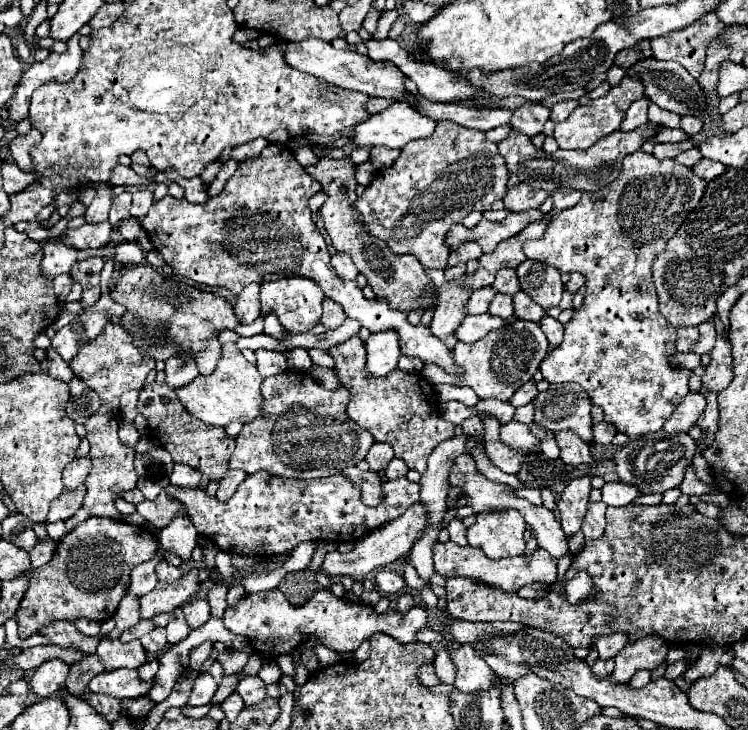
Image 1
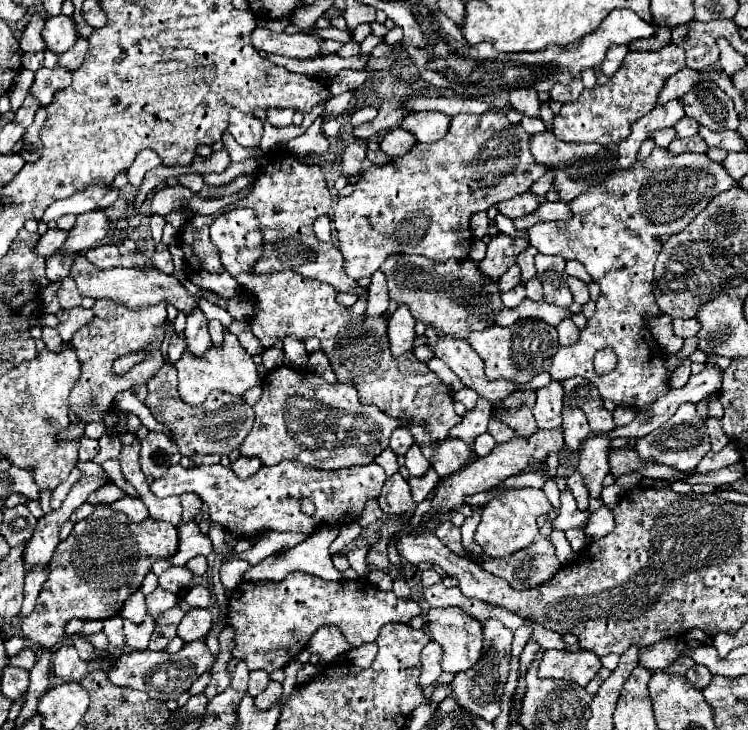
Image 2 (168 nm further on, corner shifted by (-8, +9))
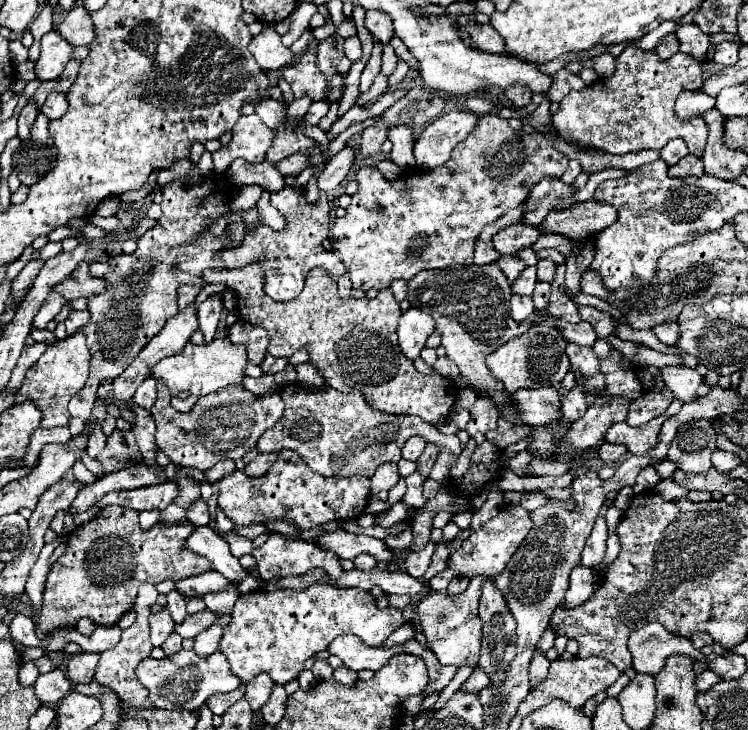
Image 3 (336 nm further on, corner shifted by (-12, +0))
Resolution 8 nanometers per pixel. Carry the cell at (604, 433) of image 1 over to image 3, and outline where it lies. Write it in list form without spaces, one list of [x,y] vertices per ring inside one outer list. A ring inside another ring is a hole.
[[[662,388],[662,392],[644,392],[644,396],[640,396],[640,400],[634,400],[630,404],[630,412],[626,422],[630,426],[642,426],[646,422],[650,422],[652,418],[660,416],[666,412],[666,408],[672,404],[674,396],[668,388]]]

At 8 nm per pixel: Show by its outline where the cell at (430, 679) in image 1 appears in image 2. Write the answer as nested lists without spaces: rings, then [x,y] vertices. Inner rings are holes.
[[[430,641],[424,649],[422,649],[422,675],[420,675],[420,685],[426,687],[430,683],[434,683],[438,679],[438,675],[442,673],[440,669],[440,655],[442,655],[442,647],[436,641]]]

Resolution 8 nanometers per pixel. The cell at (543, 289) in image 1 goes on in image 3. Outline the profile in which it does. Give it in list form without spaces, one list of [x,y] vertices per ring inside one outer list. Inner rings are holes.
[[[558,264],[556,268],[556,278],[552,282],[552,294],[550,294],[550,304],[548,304],[548,314],[552,318],[562,318],[566,322],[572,322],[572,324],[578,324],[582,322],[580,314],[578,314],[578,308],[576,304],[562,292],[564,288],[564,270],[566,266],[564,264]]]

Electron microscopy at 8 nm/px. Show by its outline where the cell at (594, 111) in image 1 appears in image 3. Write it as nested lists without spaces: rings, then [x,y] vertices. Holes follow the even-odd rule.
[[[628,44],[626,50],[616,58],[614,74],[608,78],[598,78],[594,84],[586,86],[584,90],[570,92],[568,96],[564,96],[558,112],[552,116],[552,122],[554,122],[556,132],[562,134],[564,138],[572,138],[580,144],[594,146],[598,150],[618,154],[618,156],[638,152],[638,150],[662,150],[672,138],[682,138],[688,144],[690,154],[702,158],[704,148],[706,148],[706,136],[708,136],[708,128],[702,116],[680,120],[674,114],[674,102],[678,94],[682,90],[698,90],[702,82],[704,78],[702,78],[700,62],[696,62],[692,56],[684,52],[676,52],[672,58],[662,60],[652,50],[642,50],[642,48]]]

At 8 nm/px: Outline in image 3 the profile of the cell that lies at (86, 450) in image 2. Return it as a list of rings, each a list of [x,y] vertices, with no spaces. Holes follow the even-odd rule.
[[[92,420],[90,428],[88,428],[88,456],[90,458],[96,458],[106,446],[106,434],[102,432],[102,424],[98,420]]]

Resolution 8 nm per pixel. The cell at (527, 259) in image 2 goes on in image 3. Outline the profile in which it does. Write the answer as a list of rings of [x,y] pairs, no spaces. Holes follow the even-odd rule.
[[[540,260],[536,268],[538,268],[538,280],[550,284],[552,276],[556,274],[556,262],[552,262],[552,260]]]

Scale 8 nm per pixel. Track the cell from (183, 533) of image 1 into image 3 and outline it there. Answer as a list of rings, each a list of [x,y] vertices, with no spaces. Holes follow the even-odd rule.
[[[178,468],[178,474],[172,478],[172,482],[176,482],[180,488],[174,504],[188,508],[194,500],[200,498],[200,482],[196,482],[192,476],[188,476],[186,468]]]

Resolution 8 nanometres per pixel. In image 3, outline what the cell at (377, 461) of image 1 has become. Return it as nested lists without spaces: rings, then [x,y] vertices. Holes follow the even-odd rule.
[[[412,436],[412,438],[408,438],[408,442],[406,442],[404,448],[402,448],[402,458],[416,462],[418,456],[422,454],[424,446],[426,446],[426,440],[424,440],[424,438],[420,438],[420,436]]]

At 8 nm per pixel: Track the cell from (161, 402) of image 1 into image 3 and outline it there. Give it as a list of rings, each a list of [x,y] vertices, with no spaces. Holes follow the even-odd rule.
[[[158,382],[158,398],[150,412],[156,420],[158,448],[176,466],[208,470],[220,460],[238,460],[252,450],[262,432],[280,420],[284,414],[284,402],[280,400],[278,390],[270,390],[264,396],[254,396],[244,386],[232,386],[202,396],[190,412],[182,414],[170,406],[170,392]]]

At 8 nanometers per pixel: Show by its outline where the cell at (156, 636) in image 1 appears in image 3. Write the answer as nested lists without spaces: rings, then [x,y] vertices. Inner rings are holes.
[[[172,632],[172,634],[168,636],[168,640],[162,644],[162,650],[166,652],[166,656],[172,656],[172,654],[180,652],[180,650],[182,650],[182,638],[180,638],[180,634]]]

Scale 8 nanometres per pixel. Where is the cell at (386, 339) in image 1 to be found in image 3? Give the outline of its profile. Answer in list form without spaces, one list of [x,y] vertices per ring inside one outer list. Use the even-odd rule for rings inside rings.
[[[416,308],[404,312],[398,322],[398,340],[404,356],[410,360],[418,358],[432,332],[434,332],[434,320],[430,314],[418,312]]]

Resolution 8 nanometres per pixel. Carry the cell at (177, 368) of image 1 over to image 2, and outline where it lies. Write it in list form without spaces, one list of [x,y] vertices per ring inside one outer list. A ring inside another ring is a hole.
[[[194,309],[188,315],[184,337],[186,337],[186,351],[192,353],[194,357],[204,357],[206,351],[210,349],[212,341],[208,335],[208,319],[200,309]]]

